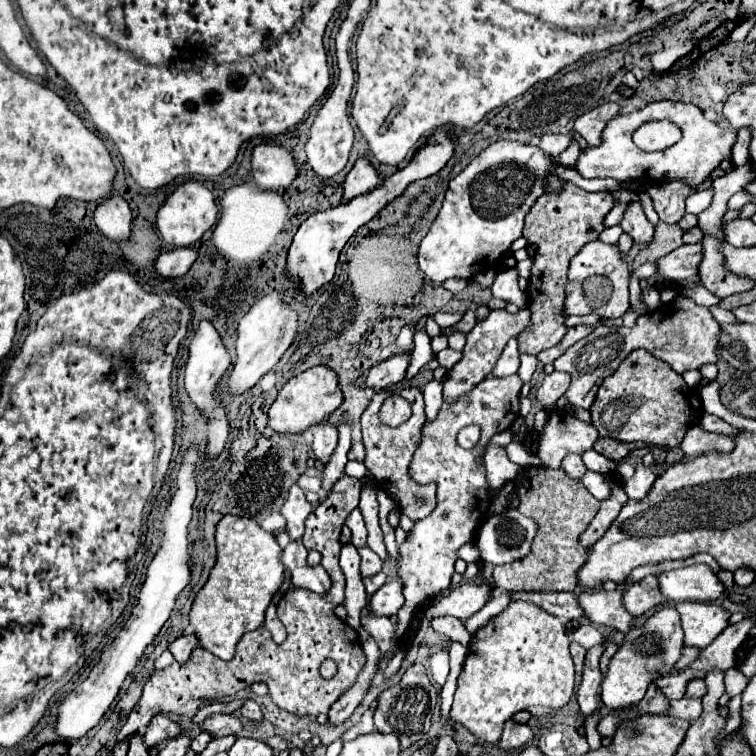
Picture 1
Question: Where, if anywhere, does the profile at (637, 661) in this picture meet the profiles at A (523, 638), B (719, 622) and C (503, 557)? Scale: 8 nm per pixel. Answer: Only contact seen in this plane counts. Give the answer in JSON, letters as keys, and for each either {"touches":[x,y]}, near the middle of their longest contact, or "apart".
{"A":"apart","B":{"touches":[680,623]},"C":"apart"}

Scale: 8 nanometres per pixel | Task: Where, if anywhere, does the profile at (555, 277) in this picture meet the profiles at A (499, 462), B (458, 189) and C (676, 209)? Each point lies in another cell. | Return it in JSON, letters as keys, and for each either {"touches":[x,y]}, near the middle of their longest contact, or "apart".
{"A":"apart","B":{"touches":[528,211]},"C":"apart"}

